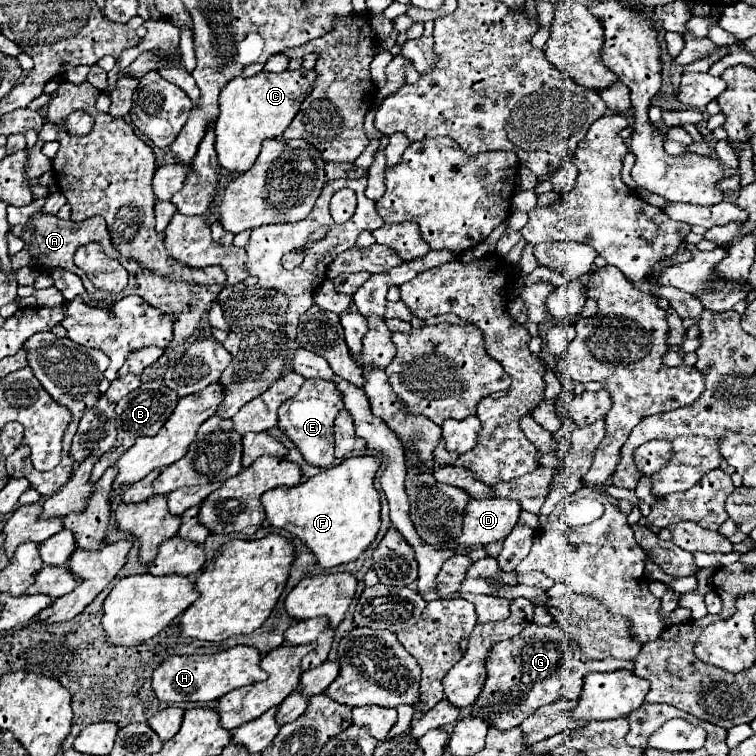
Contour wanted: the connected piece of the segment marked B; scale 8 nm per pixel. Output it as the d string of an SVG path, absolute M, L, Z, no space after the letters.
M145 382L139 386L139 390L133 390L123 400L119 400L117 408L115 408L115 412L117 412L117 442L107 454L103 454L99 458L99 462L95 464L95 470L91 474L91 480L97 482L103 476L103 472L109 466L113 466L135 444L135 440L139 436L155 436L161 430L161 426L169 420L169 416L173 414L177 402L179 402L177 392L167 388L165 384L157 384L157 382Z

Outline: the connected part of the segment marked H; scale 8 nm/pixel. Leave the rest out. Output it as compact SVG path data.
M235 646L213 656L169 656L153 672L153 692L165 702L209 702L231 690L267 680L259 666L261 654L251 646Z

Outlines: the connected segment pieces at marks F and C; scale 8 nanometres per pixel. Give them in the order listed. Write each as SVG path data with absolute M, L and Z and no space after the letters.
M355 456L293 488L267 490L261 496L261 504L269 524L303 540L313 550L321 568L333 568L355 560L369 548L381 526L379 494L373 488L379 464L375 456Z
M285 70L279 74L259 72L251 78L233 78L223 88L219 100L219 118L215 122L215 150L219 164L231 172L245 172L251 168L261 152L261 142L267 138L283 136L301 102L311 94L315 82L315 70Z

